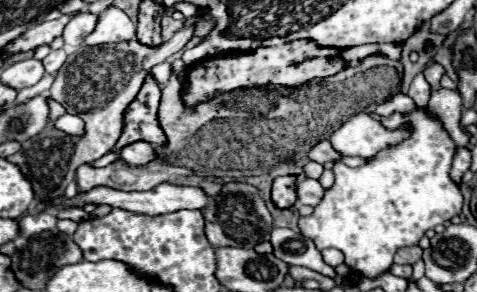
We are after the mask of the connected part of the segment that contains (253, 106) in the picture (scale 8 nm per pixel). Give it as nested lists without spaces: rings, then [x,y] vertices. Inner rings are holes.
[[[367,56],[357,64],[345,66],[341,72],[325,78],[313,78],[297,88],[287,86],[257,86],[257,88],[237,88],[225,94],[219,94],[211,100],[199,102],[195,106],[185,106],[181,92],[183,86],[173,74],[171,80],[161,90],[161,102],[157,110],[157,122],[167,136],[165,146],[155,146],[157,158],[143,166],[127,166],[123,160],[115,160],[105,168],[93,168],[91,164],[83,164],[77,170],[77,184],[79,188],[95,188],[95,184],[107,184],[111,188],[123,190],[151,190],[161,182],[167,182],[175,176],[259,176],[271,172],[283,160],[293,160],[295,154],[303,154],[307,158],[307,150],[317,144],[319,140],[327,140],[345,120],[359,112],[373,112],[377,104],[385,102],[393,94],[401,90],[403,66],[399,60],[389,60],[387,56]]]

